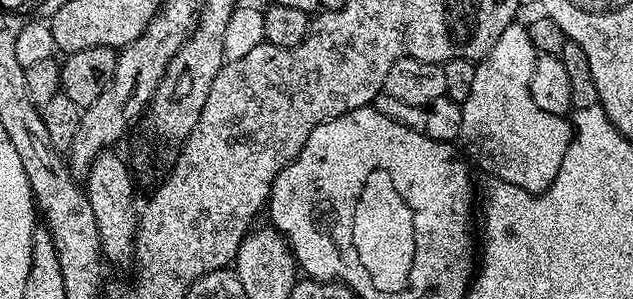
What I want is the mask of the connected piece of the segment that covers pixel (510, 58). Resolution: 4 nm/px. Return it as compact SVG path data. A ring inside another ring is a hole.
M516 22L509 25L505 34L497 38L493 50L489 50L489 54L475 64L473 86L469 90L469 98L461 101L463 106L461 140L462 143L467 143L468 154L466 155L472 161L475 159L488 172L488 177L504 180L513 186L521 186L521 190L538 194L547 191L549 185L557 178L561 164L565 162L565 154L571 145L573 128L564 117L549 114L541 110L537 102L533 102L531 79L535 73L537 51L530 40L528 29L521 24Z

